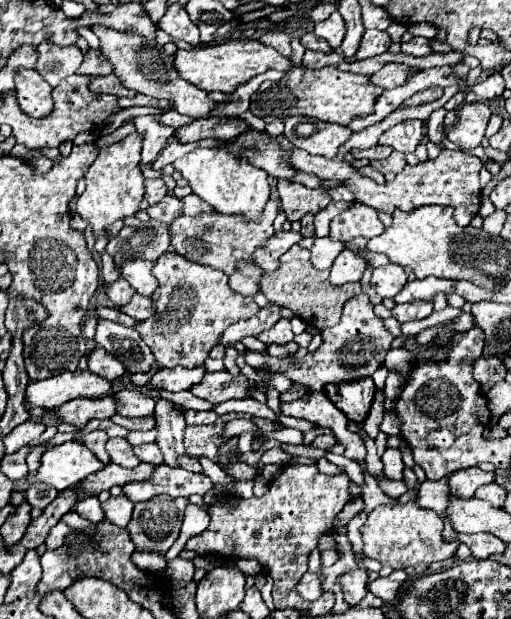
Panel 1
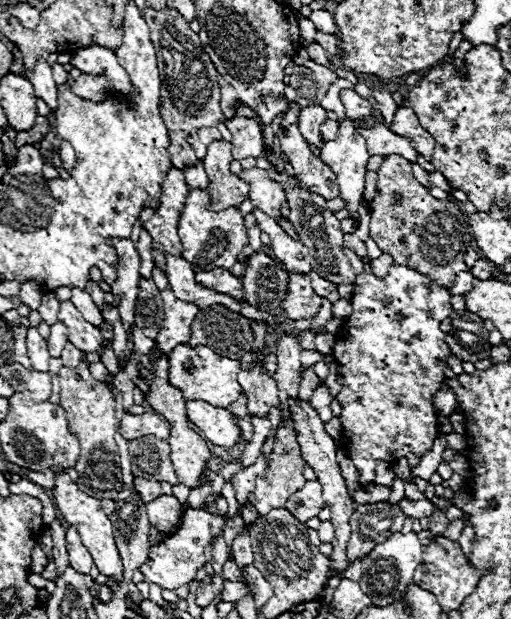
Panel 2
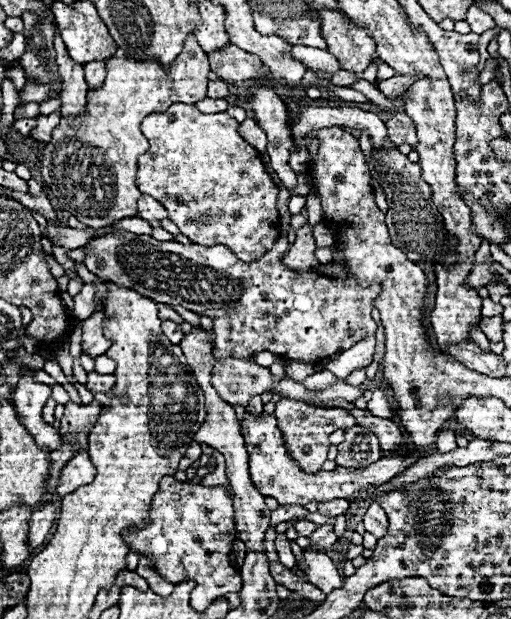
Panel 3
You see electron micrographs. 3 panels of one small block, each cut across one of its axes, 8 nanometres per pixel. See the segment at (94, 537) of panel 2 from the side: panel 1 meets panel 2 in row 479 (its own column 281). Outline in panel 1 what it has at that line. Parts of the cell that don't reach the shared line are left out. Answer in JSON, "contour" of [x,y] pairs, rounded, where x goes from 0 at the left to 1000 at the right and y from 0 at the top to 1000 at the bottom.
{"contour":[[[446,65],[419,74],[376,78],[376,81],[344,81],[341,87],[341,110],[348,110],[348,123],[384,136],[387,142],[415,149],[454,149],[462,139],[485,132],[493,123],[521,116],[524,110],[564,113],[568,97],[544,87],[536,78],[509,71],[505,65]]]}

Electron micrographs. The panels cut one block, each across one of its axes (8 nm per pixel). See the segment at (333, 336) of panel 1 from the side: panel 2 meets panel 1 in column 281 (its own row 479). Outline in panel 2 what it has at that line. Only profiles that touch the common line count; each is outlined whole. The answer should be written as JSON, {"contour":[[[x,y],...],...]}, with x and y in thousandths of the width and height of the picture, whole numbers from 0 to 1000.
{"contour":[[[767,430],[755,449],[736,449],[732,443],[697,446],[693,475],[685,481],[689,507],[673,517],[669,536],[661,536],[654,569],[658,588],[665,591],[665,604],[673,611],[673,630],[658,640],[669,669],[669,708],[681,724],[681,737],[701,756],[701,779],[708,785],[732,779],[736,743],[775,746],[795,733],[814,733],[826,740],[845,727],[849,711],[857,708],[857,675],[845,656],[845,640],[861,627],[869,614],[873,585],[881,575],[877,556],[869,553],[873,536],[861,533],[861,520],[881,511],[881,472],[853,456],[838,452],[814,436],[798,430]]]}

